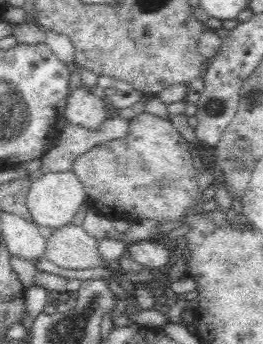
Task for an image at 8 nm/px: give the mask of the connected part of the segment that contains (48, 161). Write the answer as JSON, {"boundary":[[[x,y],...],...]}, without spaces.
{"boundary":[[[110,116],[100,130],[86,130],[82,126],[74,126],[70,122],[66,122],[66,126],[62,130],[58,130],[58,140],[60,144],[56,148],[46,150],[46,154],[42,156],[42,170],[32,174],[30,180],[38,180],[44,174],[50,172],[70,172],[74,160],[80,154],[86,154],[88,150],[106,144],[110,140],[122,140],[128,136],[130,130],[130,120],[120,118],[120,116]]]}

